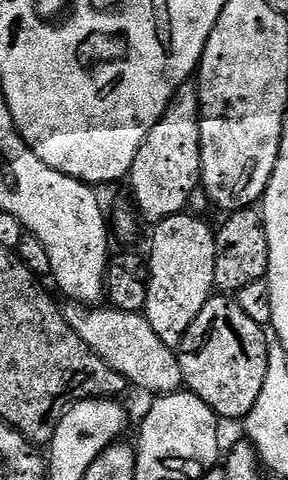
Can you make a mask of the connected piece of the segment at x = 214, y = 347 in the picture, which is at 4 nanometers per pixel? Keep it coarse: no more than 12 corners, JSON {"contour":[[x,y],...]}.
{"contour":[[213,295],[178,347],[186,389],[225,422],[258,403],[269,338]]}

